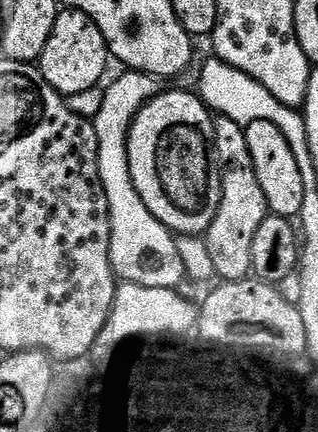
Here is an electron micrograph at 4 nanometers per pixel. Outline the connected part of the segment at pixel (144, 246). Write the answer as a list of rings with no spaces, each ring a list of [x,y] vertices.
[[[126,70],[109,87],[104,88],[102,108],[92,120],[99,149],[99,181],[103,181],[103,193],[107,193],[109,220],[111,221],[111,245],[109,256],[113,274],[121,283],[134,283],[155,289],[177,289],[186,282],[183,260],[176,248],[172,231],[163,226],[143,205],[139,189],[131,177],[129,164],[129,133],[135,116],[160,94],[161,83],[156,76],[141,71]]]

